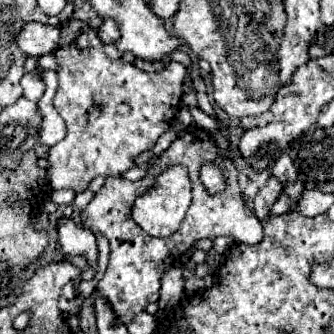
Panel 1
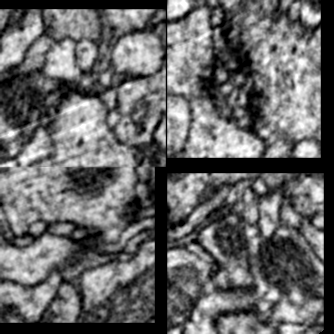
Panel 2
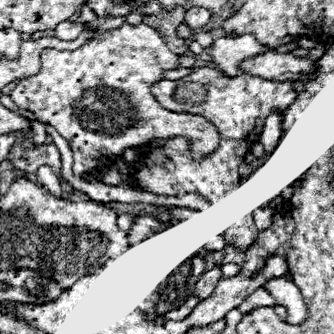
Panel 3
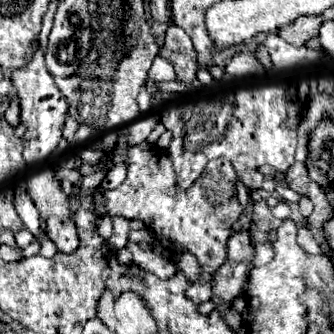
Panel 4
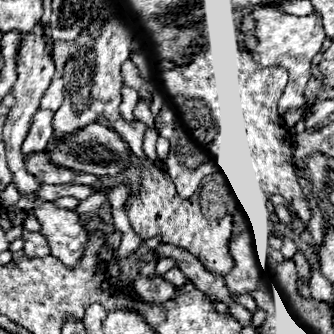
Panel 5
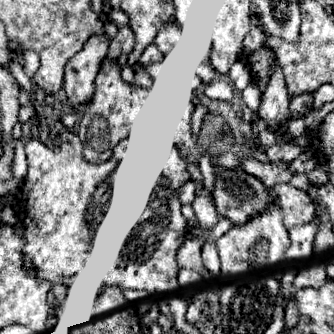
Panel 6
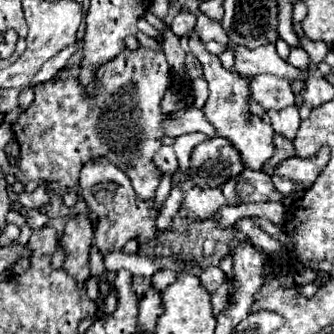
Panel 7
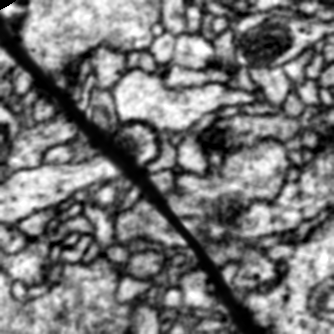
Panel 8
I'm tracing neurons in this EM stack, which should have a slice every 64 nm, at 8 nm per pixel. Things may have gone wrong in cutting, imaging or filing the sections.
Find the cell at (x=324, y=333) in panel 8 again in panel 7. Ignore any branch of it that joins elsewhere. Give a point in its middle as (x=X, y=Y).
(x=52, y=24)

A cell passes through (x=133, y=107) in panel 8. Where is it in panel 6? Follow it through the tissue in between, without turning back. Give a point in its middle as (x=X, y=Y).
(x=246, y=256)

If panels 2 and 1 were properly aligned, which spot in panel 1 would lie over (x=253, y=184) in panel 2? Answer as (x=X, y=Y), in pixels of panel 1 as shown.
(x=258, y=210)

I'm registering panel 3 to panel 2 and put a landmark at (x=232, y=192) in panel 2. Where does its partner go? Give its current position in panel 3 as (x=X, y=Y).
(x=216, y=252)

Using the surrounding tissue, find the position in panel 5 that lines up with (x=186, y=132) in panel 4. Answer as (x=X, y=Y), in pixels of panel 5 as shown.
(x=182, y=146)

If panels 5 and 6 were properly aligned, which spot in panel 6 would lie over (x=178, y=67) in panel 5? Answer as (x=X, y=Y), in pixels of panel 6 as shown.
(x=118, y=290)

